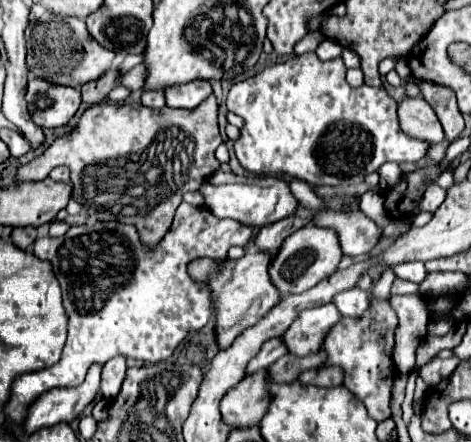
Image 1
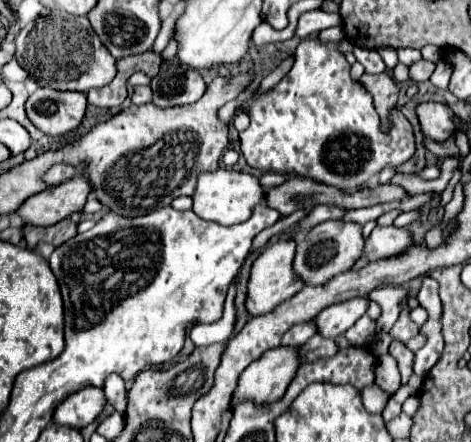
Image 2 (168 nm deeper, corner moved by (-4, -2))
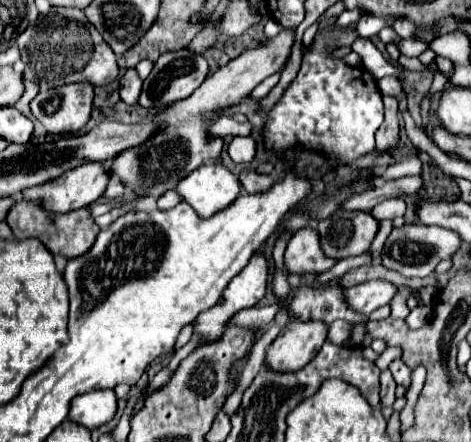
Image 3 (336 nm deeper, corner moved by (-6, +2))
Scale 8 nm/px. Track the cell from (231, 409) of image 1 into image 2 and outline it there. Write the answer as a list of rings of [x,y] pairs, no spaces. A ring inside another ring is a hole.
[[[274,347],[266,351],[266,355],[242,371],[232,395],[232,405],[244,401],[266,405],[282,399],[298,367],[298,349]]]

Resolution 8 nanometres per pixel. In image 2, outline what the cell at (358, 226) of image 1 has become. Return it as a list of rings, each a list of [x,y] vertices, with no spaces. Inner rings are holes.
[[[394,225],[390,227],[376,227],[370,237],[364,239],[364,257],[370,261],[392,257],[402,253],[408,245],[412,243],[410,231],[408,229],[396,229]]]

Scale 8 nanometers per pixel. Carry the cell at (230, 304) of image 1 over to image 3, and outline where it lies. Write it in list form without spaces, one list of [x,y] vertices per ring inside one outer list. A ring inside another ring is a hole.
[[[300,229],[296,231],[284,253],[284,263],[290,273],[304,275],[304,273],[322,273],[336,265],[336,259],[328,259],[320,247],[320,235],[316,229]]]

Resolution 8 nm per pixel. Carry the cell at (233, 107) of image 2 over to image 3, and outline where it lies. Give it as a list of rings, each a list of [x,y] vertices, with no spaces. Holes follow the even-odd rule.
[[[277,72],[270,77],[266,78],[250,93],[250,97],[253,99],[260,99],[267,95],[271,89],[278,83],[280,79],[280,72]]]

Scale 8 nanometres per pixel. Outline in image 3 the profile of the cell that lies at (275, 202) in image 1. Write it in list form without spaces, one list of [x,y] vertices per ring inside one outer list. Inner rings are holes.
[[[222,163],[200,165],[178,183],[180,197],[200,217],[210,217],[228,207],[240,195],[240,191],[242,187],[238,177]]]

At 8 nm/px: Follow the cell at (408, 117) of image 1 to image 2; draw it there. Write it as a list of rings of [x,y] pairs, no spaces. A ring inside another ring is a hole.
[[[434,101],[420,103],[416,107],[416,115],[418,115],[424,137],[438,141],[438,143],[444,143],[446,139],[452,137],[454,117],[452,117],[452,111],[446,105],[434,103]]]

